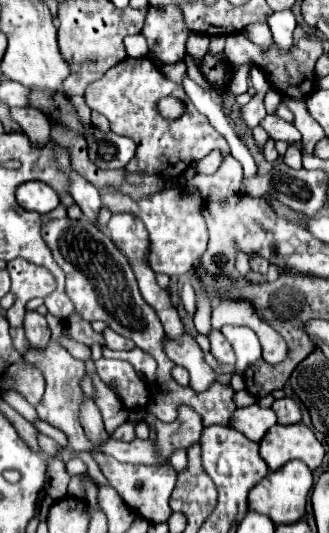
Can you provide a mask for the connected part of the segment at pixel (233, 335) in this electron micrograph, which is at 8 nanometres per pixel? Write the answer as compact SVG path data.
M224 326L222 334L230 342L236 354L236 374L244 374L246 368L256 364L262 358L262 346L254 330L248 326Z

